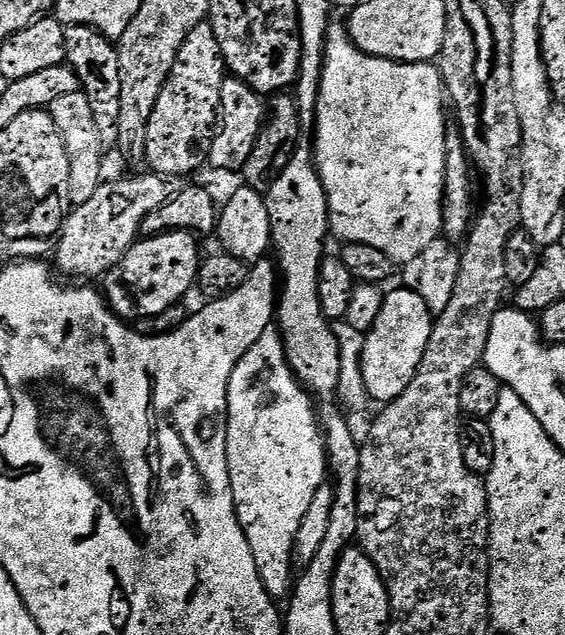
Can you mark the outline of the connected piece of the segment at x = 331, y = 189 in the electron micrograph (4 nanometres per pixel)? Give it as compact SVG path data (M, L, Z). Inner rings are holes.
M335 23L328 24L327 35L325 38L325 44L323 46L323 68L319 75L319 98L315 101L315 112L313 114L313 130L315 129L315 137L313 136L313 160L315 168L319 170L319 179L323 184L323 191L327 196L327 211L329 214L329 229L332 234L335 233L340 237L340 242L351 242L353 244L367 244L369 247L375 247L377 250L384 253L388 259L394 263L404 263L419 255L421 251L425 251L426 248L431 247L431 244L437 240L440 240L443 233L443 171L444 163L447 161L447 146L448 138L443 127L443 97L445 101L445 86L440 70L436 68L434 64L403 64L400 61L391 61L389 58L374 57L373 54L363 53L351 41L351 37L348 33L348 26L341 23L341 25L335 25Z

